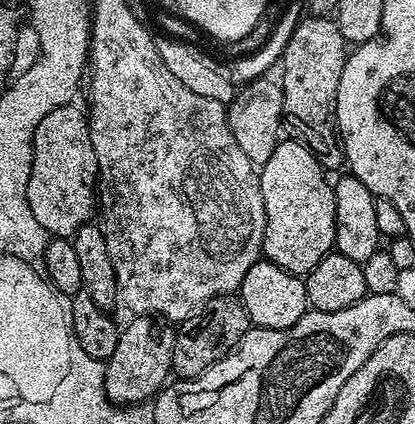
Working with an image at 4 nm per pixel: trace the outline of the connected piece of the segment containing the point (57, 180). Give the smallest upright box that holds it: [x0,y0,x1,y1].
[27,104,97,239]

